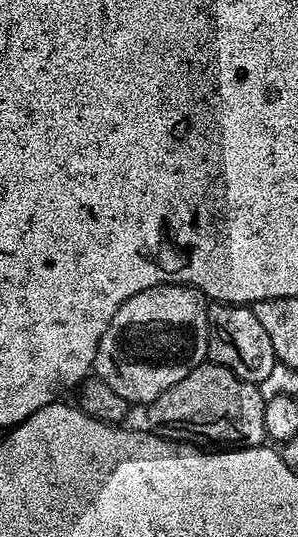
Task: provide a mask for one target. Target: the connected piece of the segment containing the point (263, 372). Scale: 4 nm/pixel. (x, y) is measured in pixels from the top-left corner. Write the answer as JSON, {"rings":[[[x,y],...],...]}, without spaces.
{"rings":[[[216,301],[208,304],[209,308],[209,351],[208,358],[218,363],[221,367],[231,369],[235,377],[239,377],[248,383],[264,384],[264,379],[273,371],[273,366],[278,366],[279,360],[275,349],[271,345],[271,337],[267,337],[267,331],[263,325],[259,325],[259,317],[255,317],[252,306],[238,305],[235,303],[218,303]]]}

